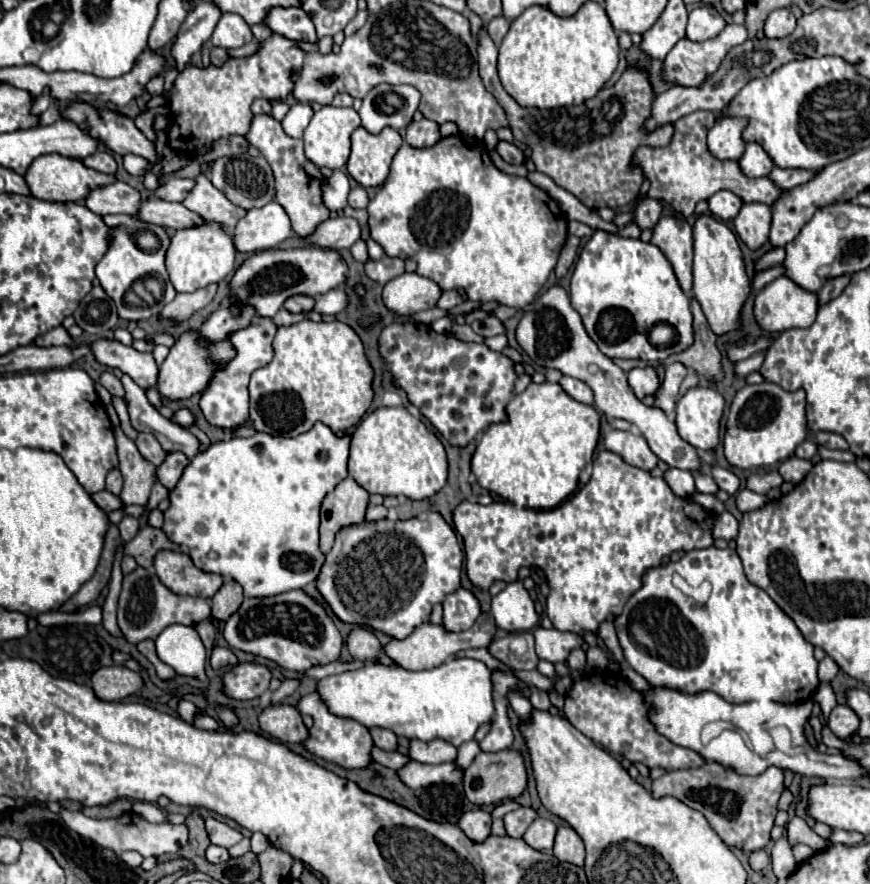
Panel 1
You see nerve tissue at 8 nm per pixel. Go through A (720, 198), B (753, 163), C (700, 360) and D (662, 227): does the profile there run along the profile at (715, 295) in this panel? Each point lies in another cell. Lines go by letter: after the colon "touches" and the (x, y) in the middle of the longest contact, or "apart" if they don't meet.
A: touches (717, 217)
B: apart
C: touches (704, 315)
D: touches (692, 261)

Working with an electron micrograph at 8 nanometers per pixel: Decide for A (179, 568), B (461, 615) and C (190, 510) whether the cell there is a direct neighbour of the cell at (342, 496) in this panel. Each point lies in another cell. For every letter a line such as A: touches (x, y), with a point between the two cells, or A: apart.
A: apart
B: apart
C: touches (319, 514)

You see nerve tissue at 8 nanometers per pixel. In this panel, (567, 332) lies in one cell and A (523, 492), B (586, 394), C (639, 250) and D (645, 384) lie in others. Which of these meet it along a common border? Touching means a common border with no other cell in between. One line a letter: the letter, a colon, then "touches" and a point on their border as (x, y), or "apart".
A: touches (598, 411)
B: touches (585, 384)
C: touches (585, 330)
D: touches (631, 388)

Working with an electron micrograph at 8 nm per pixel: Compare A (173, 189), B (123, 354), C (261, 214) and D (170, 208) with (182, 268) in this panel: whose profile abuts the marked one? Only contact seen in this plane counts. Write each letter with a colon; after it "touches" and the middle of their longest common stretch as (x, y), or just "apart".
A: apart
B: apart
C: touches (233, 242)
D: touches (191, 226)

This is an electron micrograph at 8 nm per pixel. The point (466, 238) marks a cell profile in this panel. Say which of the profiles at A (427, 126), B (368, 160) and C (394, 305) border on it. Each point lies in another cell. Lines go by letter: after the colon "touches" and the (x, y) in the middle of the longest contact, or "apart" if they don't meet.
A: touches (421, 147)
B: touches (390, 165)
C: touches (430, 279)

